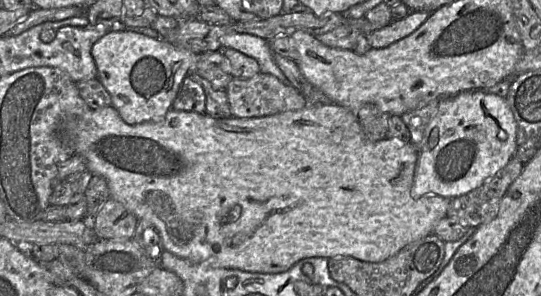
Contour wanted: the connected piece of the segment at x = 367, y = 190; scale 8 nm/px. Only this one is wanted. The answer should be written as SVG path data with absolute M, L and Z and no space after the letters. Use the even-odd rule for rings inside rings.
M338 104L306 106L264 117L213 118L206 113L170 109L160 122L143 122L135 125L122 120L113 106L90 109L64 125L74 155L82 156L87 171L107 181L110 198L121 203L137 220L150 222L161 238L165 250L179 258L198 264L205 262L213 268L239 269L253 273L274 274L289 270L301 259L309 257L354 257L358 260L379 263L397 254L405 246L433 234L434 227L447 216L452 199L427 194L418 199L411 196L414 172L419 149L412 143L398 139L372 142L364 134L357 116Z

